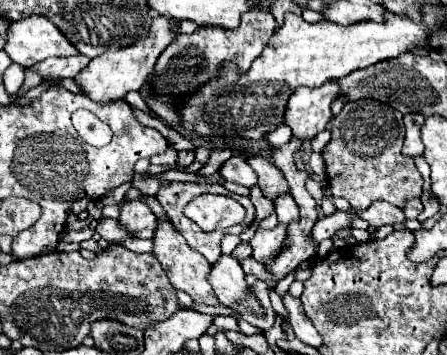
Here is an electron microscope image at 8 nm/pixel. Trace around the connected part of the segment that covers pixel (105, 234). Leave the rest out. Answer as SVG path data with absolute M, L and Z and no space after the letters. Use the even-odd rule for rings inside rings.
M99 219L95 231L103 239L109 239L109 241L123 241L123 239L133 237L133 235L125 235L125 231L121 231L121 225L115 219Z

